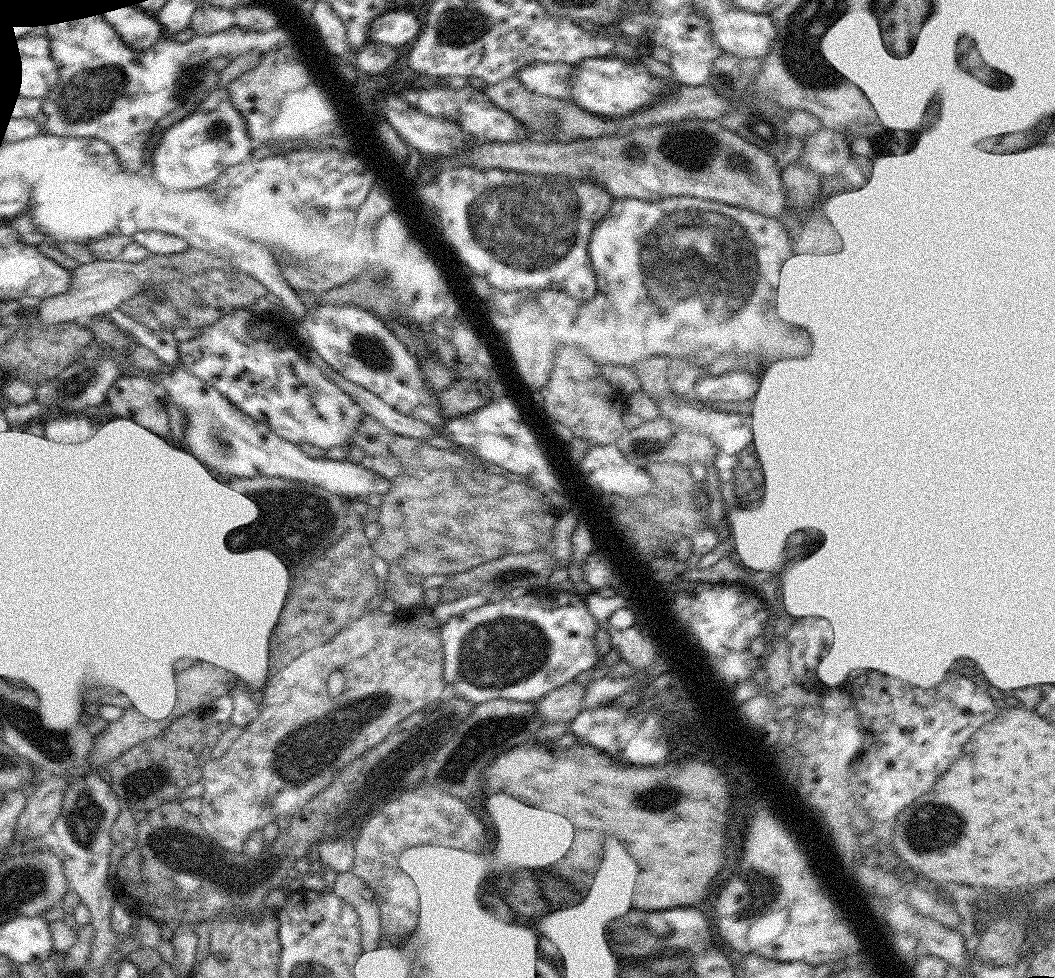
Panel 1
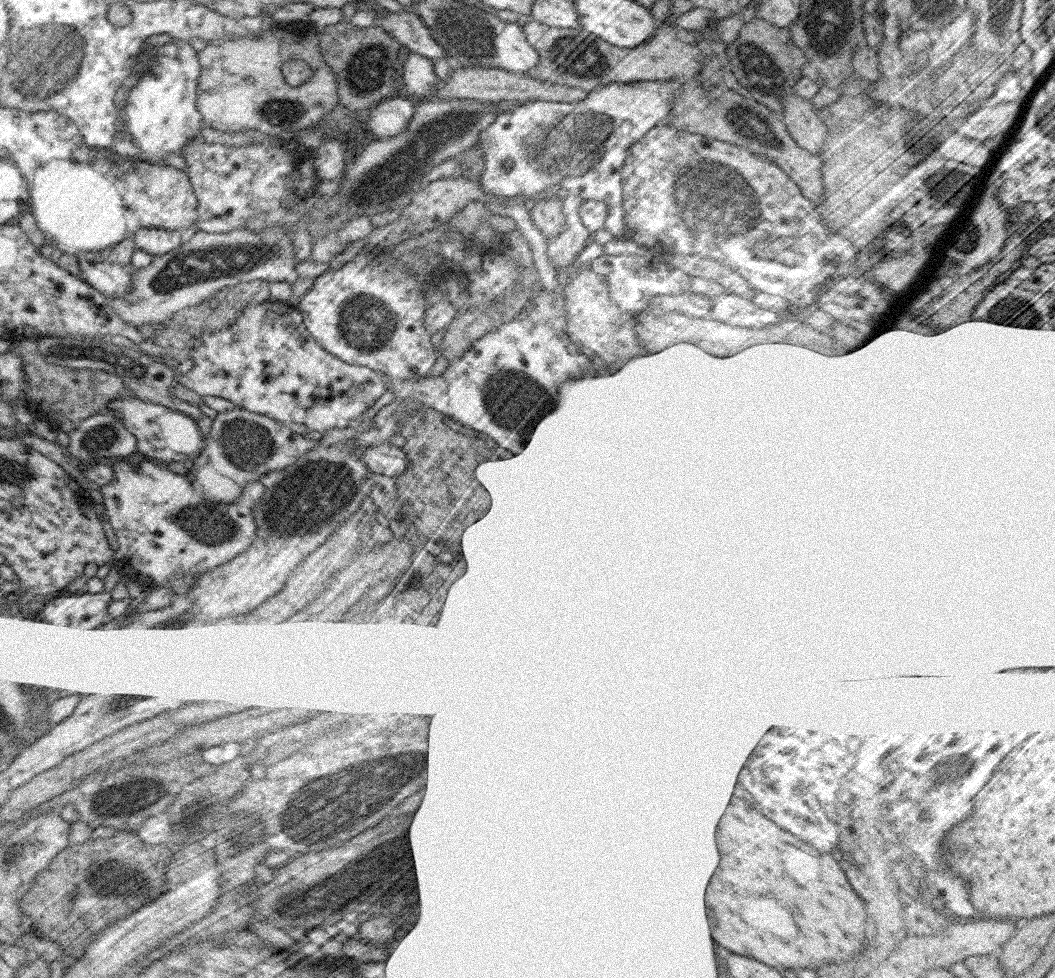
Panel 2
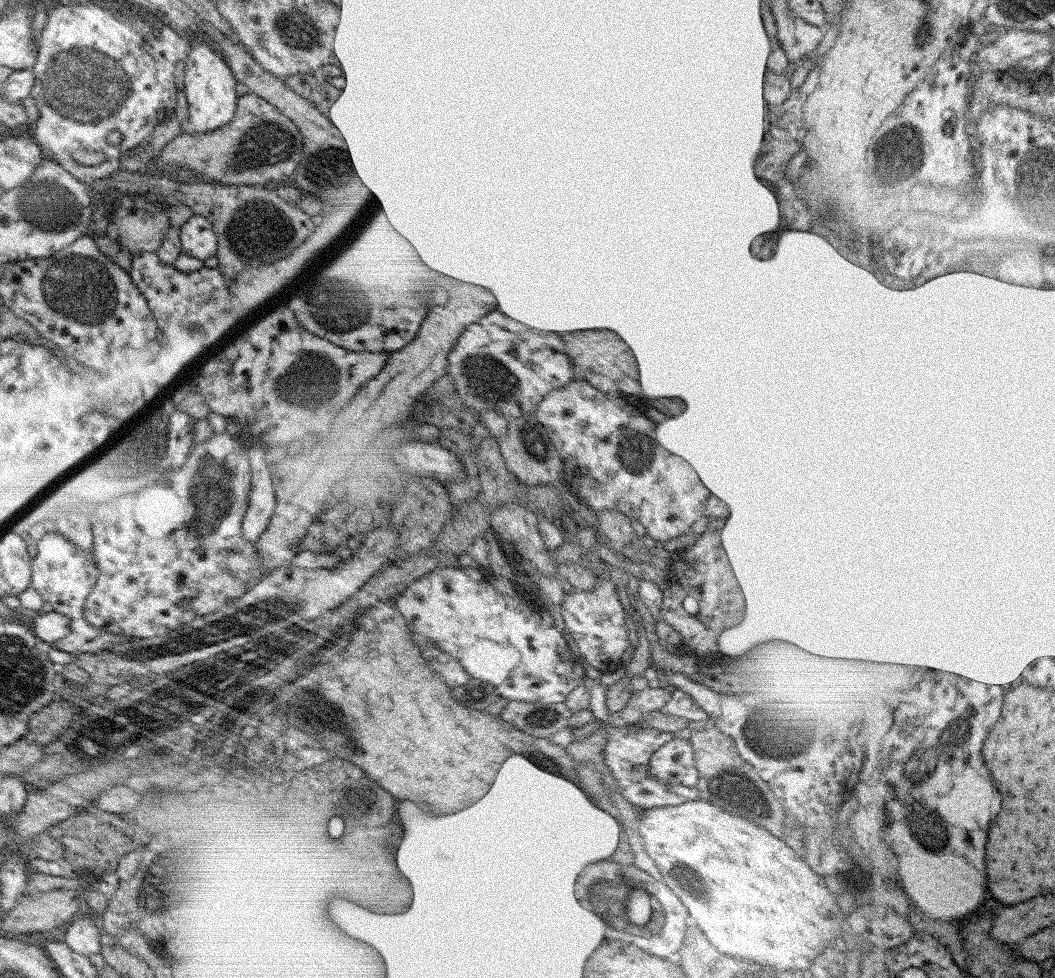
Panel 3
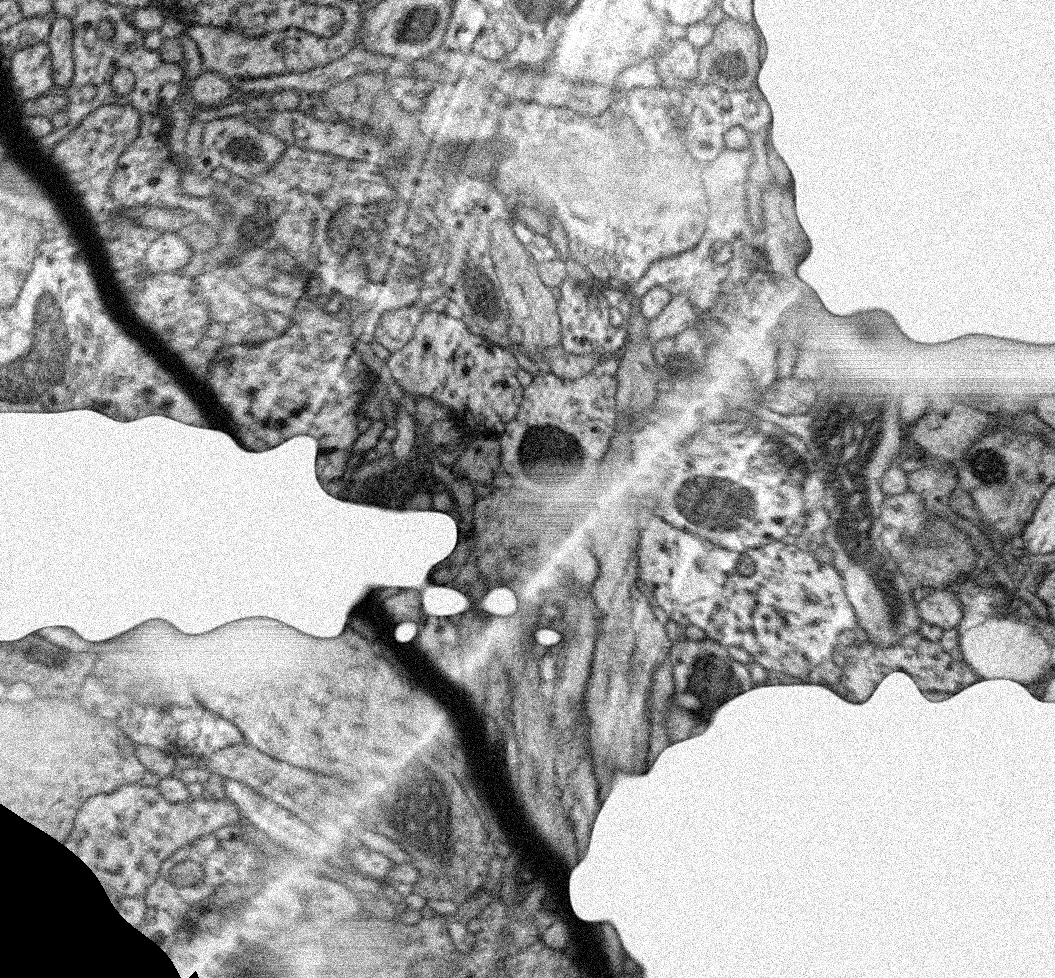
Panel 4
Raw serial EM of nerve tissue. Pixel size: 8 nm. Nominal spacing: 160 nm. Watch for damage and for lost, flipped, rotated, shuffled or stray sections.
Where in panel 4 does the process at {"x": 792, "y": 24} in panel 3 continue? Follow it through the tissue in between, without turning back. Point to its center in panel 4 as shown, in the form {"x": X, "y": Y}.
{"x": 685, "y": 2}

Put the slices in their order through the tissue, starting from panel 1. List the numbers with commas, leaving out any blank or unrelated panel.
1, 2, 4, 3

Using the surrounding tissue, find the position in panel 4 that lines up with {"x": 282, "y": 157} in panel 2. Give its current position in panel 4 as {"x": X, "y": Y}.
{"x": 939, "y": 485}

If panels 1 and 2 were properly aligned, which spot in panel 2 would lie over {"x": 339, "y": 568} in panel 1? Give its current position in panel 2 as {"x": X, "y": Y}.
{"x": 355, "y": 535}

